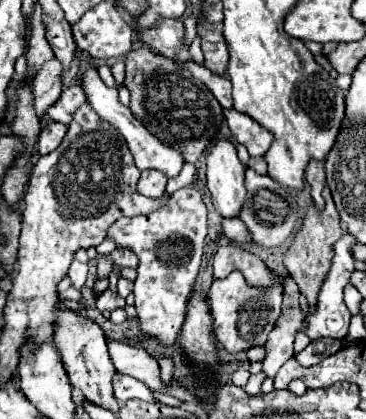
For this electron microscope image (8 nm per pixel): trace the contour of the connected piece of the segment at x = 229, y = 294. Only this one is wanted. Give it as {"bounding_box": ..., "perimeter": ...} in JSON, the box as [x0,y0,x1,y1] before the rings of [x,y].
{"bounding_box":[208,272,282,354],"perimeter":[[[230,272],[222,280],[214,280],[208,292],[208,304],[212,314],[212,334],[216,342],[228,352],[238,354],[246,352],[252,346],[262,346],[274,328],[280,310],[282,310],[282,288],[276,286],[272,290],[254,290],[246,284],[240,272]]]}

